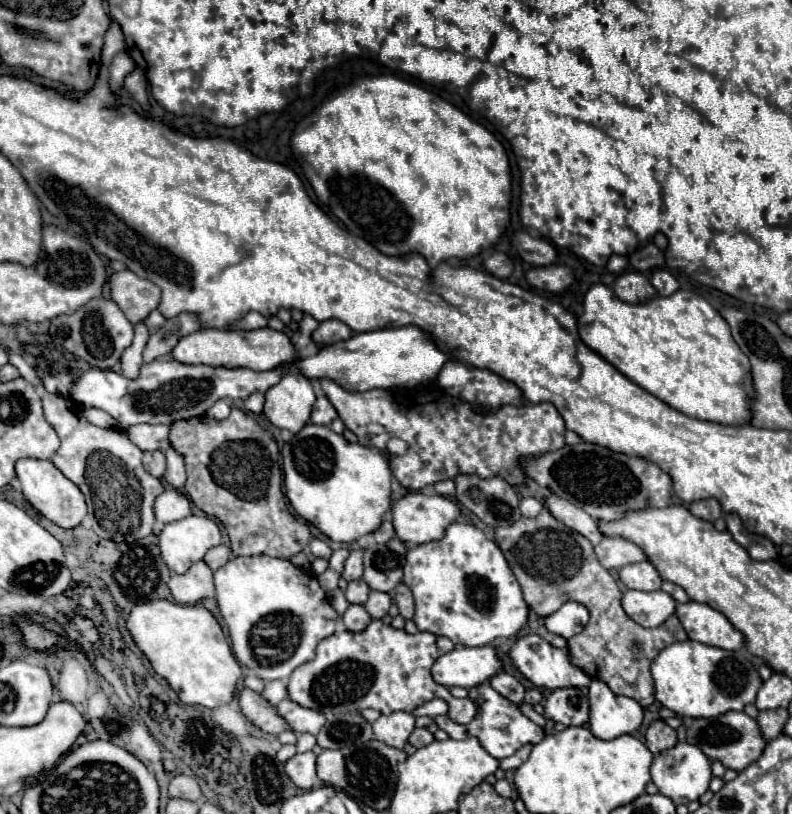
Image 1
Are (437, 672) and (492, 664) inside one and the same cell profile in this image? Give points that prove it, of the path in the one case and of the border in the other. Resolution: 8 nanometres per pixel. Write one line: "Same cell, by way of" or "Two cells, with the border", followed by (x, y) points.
Same cell, by way of (437, 671)

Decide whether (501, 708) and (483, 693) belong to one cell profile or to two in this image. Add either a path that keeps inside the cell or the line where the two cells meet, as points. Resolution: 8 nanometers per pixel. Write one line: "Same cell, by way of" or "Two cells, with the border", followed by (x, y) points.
Same cell, by way of (496, 701)

